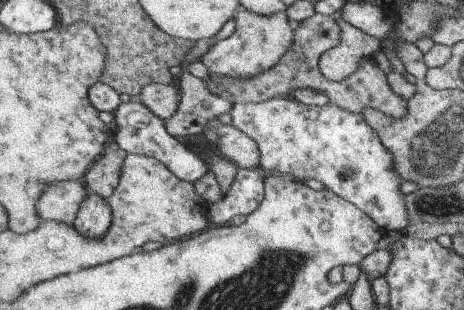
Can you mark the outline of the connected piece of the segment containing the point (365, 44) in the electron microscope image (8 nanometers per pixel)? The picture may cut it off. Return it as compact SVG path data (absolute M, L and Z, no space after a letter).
M343 18L337 21L342 29L342 40L319 61L322 73L333 82L348 79L364 60L382 49L380 39L357 29Z

